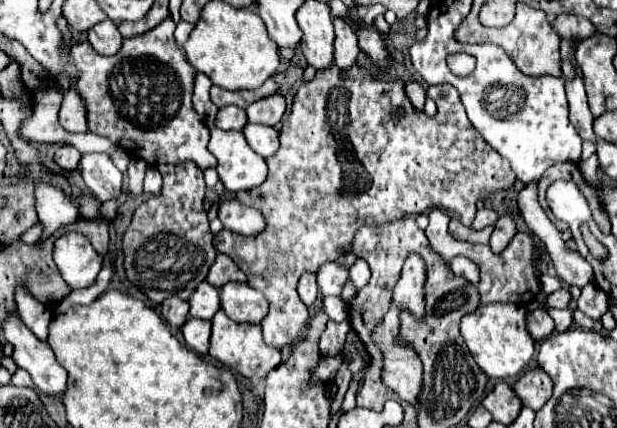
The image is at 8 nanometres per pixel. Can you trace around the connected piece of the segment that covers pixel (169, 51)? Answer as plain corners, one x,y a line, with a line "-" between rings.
171,18
155,26
153,30
123,40
121,50
115,56
101,56
97,54
89,42
75,44
71,48
71,58
77,66
77,80
73,82
73,90
85,98
85,108
89,110
89,132
109,138
113,144
133,152
147,164
159,162
183,162
191,160
201,170
217,166
213,154
207,150
209,142
209,128
199,120
191,96
193,96
193,66
187,62
181,48
175,44
173,38
175,24

